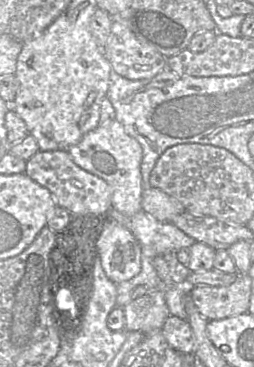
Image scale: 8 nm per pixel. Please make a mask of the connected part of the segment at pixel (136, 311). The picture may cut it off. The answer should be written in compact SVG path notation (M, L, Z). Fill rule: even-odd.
M149 290L123 307L126 332L145 334L160 331L170 316L162 290Z

